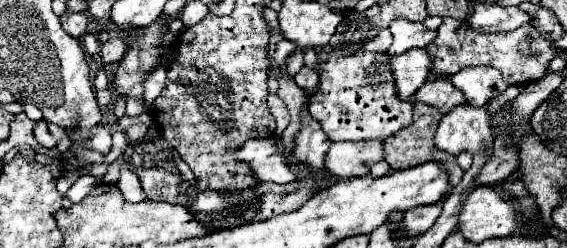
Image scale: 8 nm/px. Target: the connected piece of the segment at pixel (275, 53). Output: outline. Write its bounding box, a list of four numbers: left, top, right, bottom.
[268,31,296,65]

